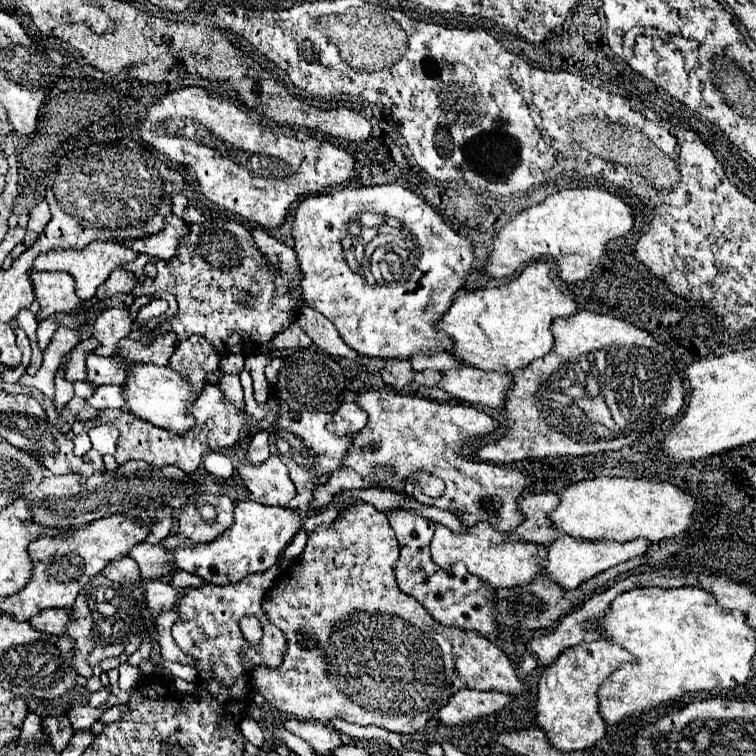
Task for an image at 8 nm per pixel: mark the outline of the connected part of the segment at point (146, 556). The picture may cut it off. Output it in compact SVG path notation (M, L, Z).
M146 540L136 544L130 552L130 558L136 560L138 568L140 568L140 576L142 580L154 580L160 576L170 576L172 574L172 566L170 560L166 556L166 550L160 544L148 544Z

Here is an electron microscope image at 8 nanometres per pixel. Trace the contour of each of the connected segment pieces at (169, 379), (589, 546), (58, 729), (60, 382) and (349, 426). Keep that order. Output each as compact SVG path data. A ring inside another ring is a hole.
M128 364L126 382L122 384L126 394L126 408L130 414L138 416L160 428L174 428L174 432L186 432L192 426L190 416L190 380L172 372L172 368L154 364Z
M558 536L552 544L546 546L546 562L544 562L544 576L556 582L562 590L574 590L584 580L620 564L634 556L642 556L648 550L648 540L630 540L630 542L614 542L614 540L576 540L570 536Z
M66 714L64 716L44 716L42 728L48 734L48 740L54 746L54 750L60 754L66 748L68 740L72 738L72 728L68 724L68 716Z
M60 366L58 374L56 374L56 394L54 394L56 398L54 398L54 406L56 406L58 410L62 410L62 408L70 402L72 394L74 394L72 384L64 378L64 370L62 370L62 366Z
M344 402L332 416L330 432L334 432L336 436L354 436L364 428L366 418L368 414L362 408L358 408L358 404Z

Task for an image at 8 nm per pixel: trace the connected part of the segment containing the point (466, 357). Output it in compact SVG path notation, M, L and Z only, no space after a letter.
M534 262L534 264L528 264L520 272L520 276L508 284L456 296L448 312L436 322L436 330L444 330L448 334L448 338L452 340L452 354L466 366L506 374L506 372L526 368L532 360L546 356L554 344L554 338L550 334L550 324L554 322L556 316L576 314L576 308L578 308L576 302L558 288L552 264Z

